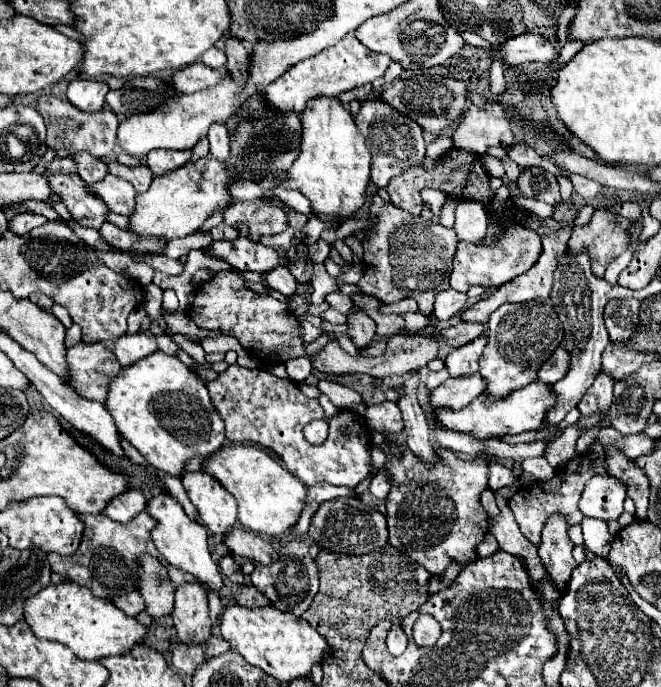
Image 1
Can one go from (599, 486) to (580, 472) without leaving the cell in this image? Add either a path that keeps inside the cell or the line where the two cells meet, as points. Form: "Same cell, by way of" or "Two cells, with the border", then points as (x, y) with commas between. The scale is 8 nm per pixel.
Two cells, with the border (586, 516), (579, 507), (585, 485), (589, 482), (589, 479), (597, 475), (602, 475), (606, 478), (611, 478), (612, 476)

